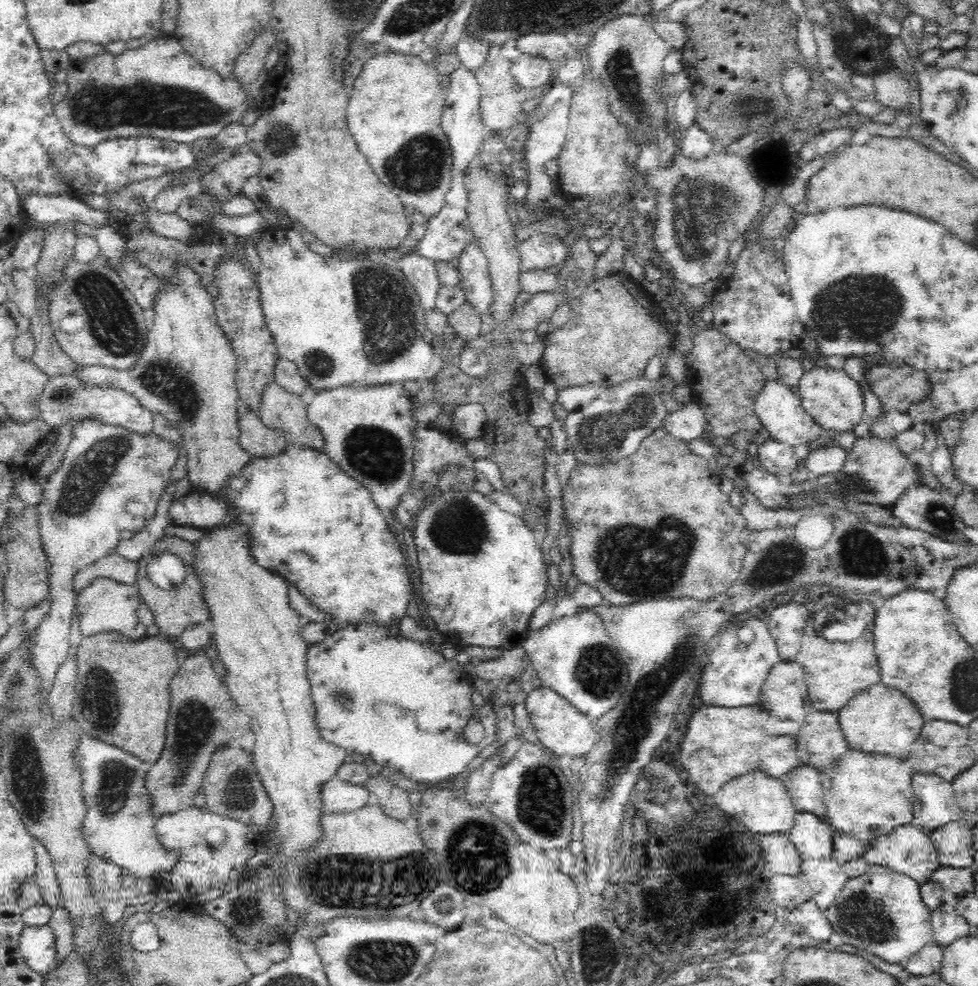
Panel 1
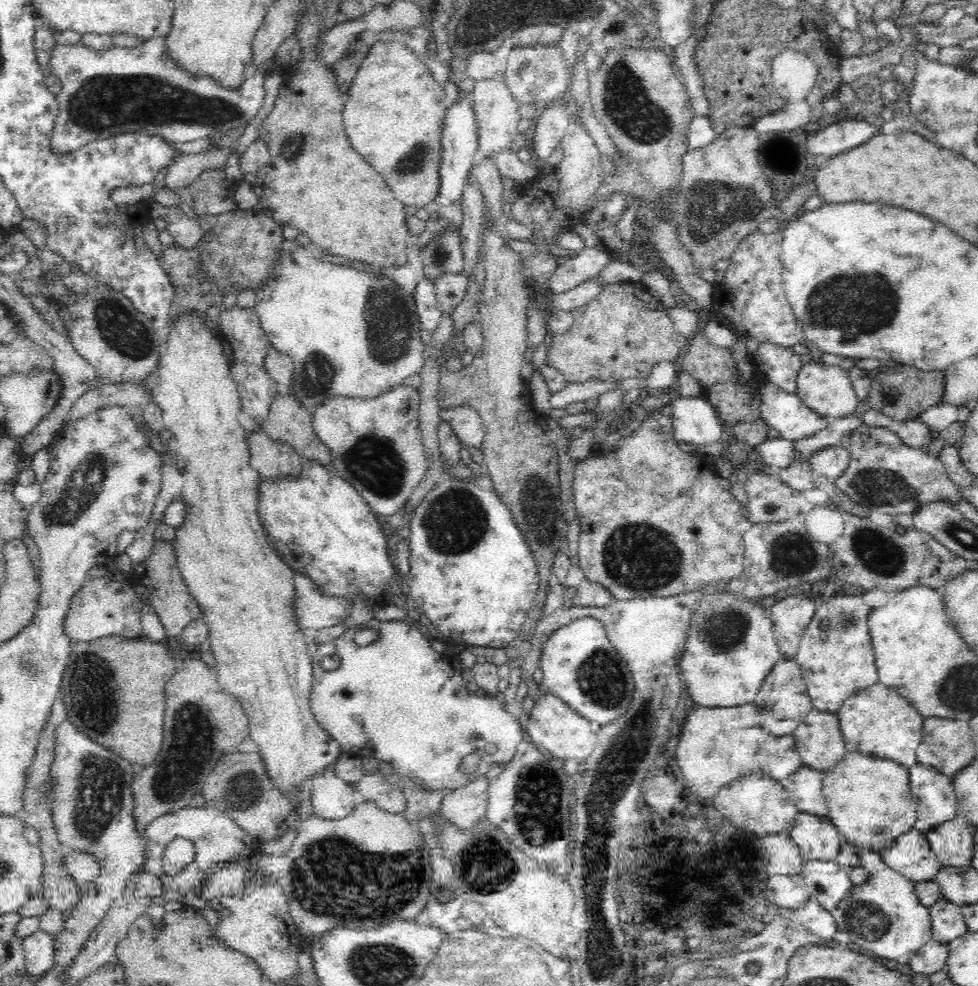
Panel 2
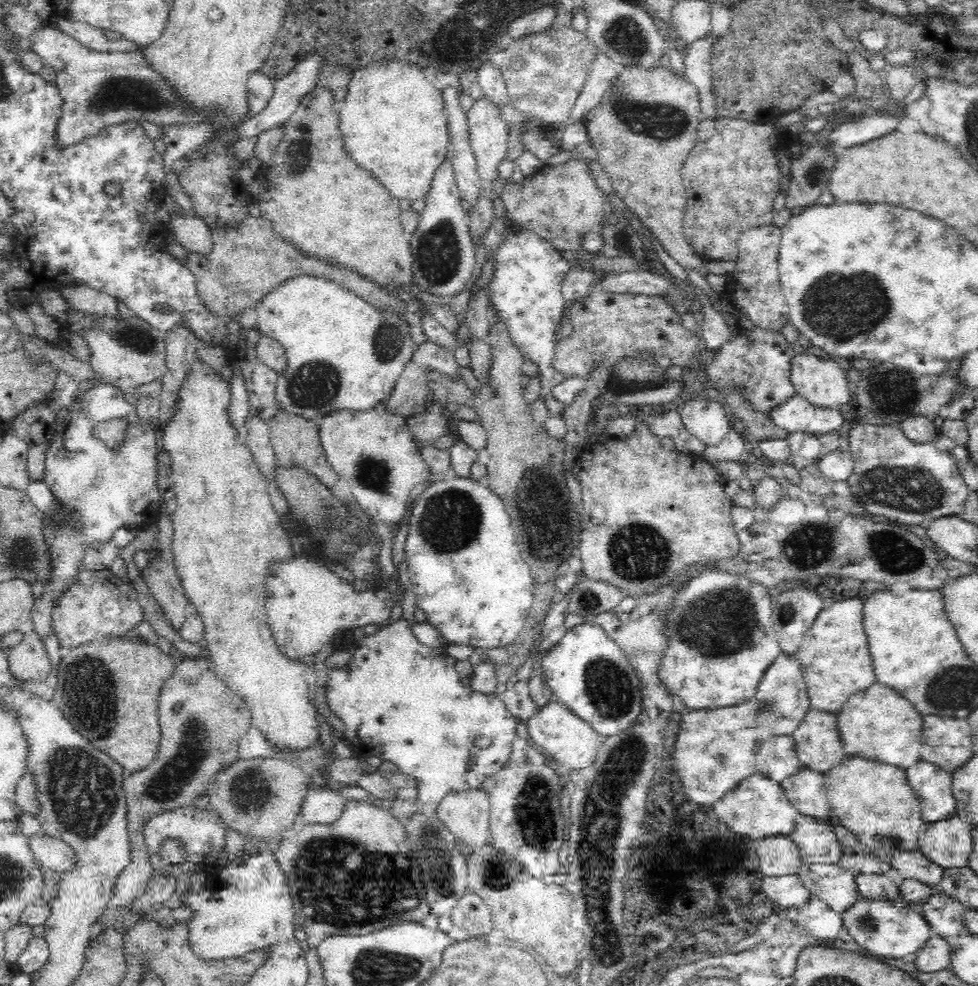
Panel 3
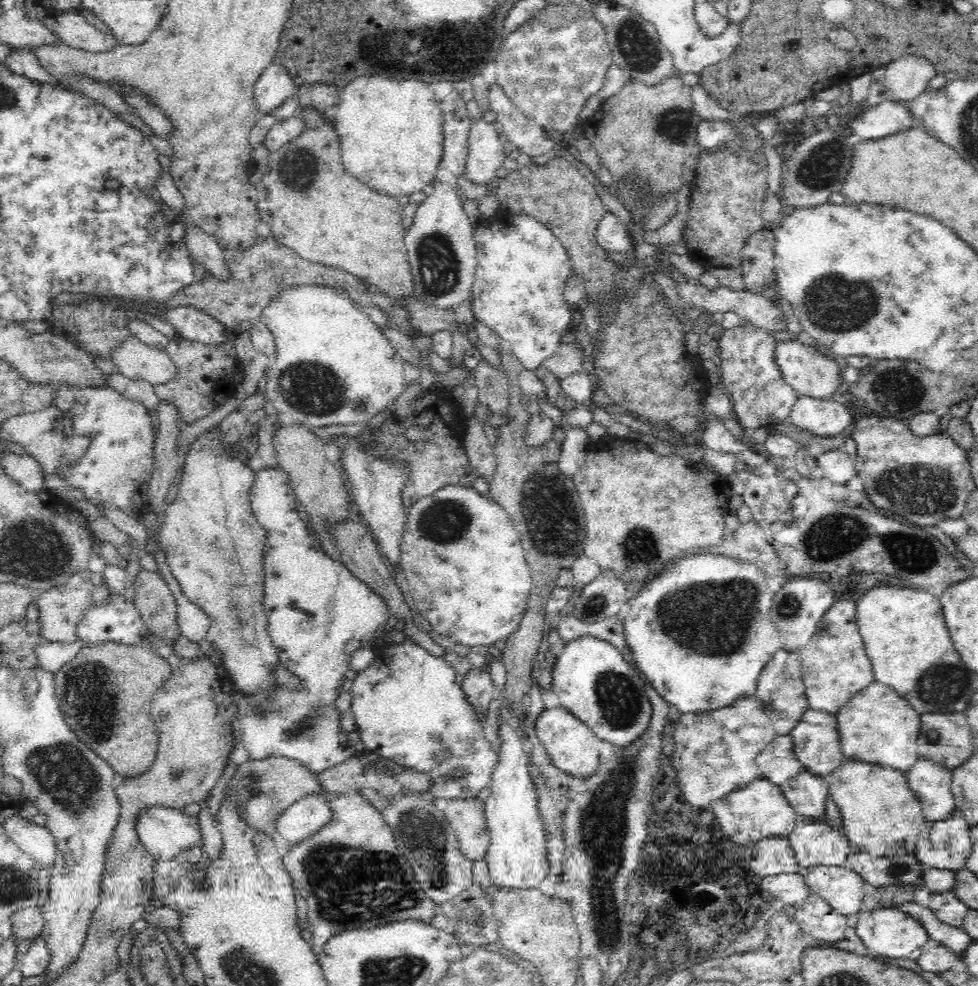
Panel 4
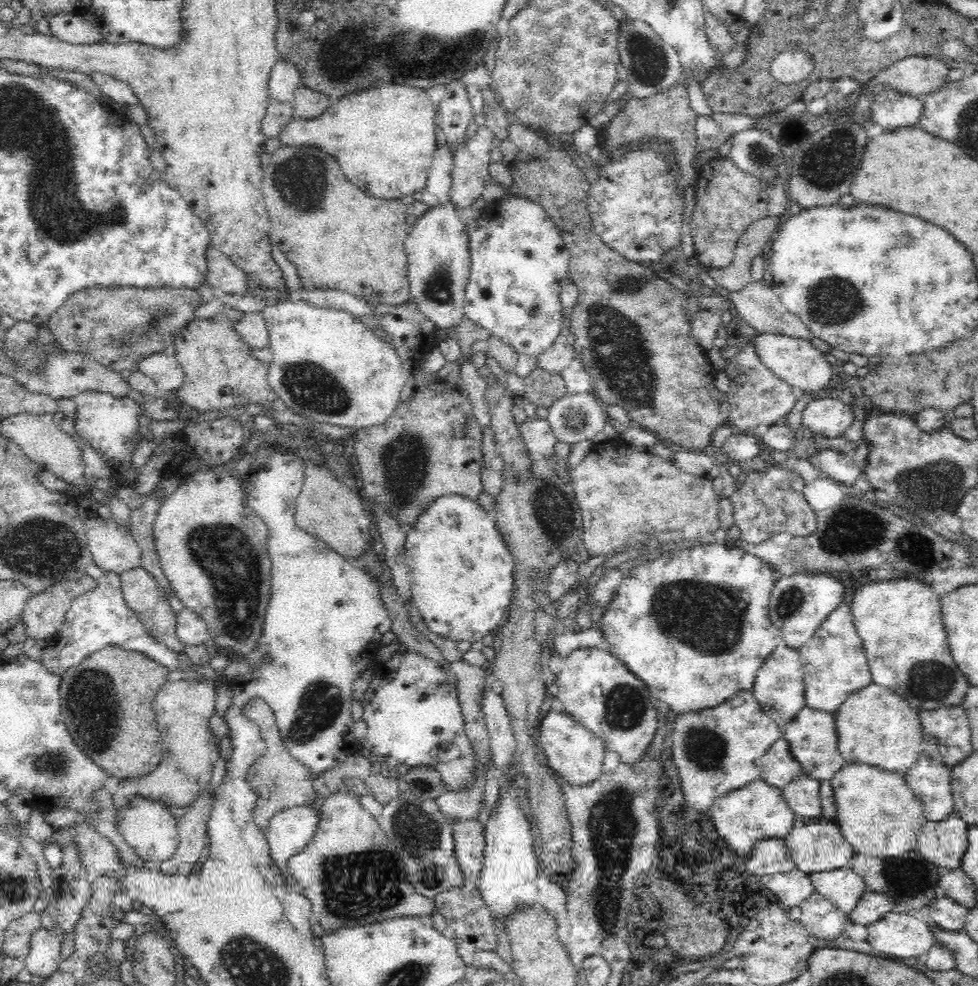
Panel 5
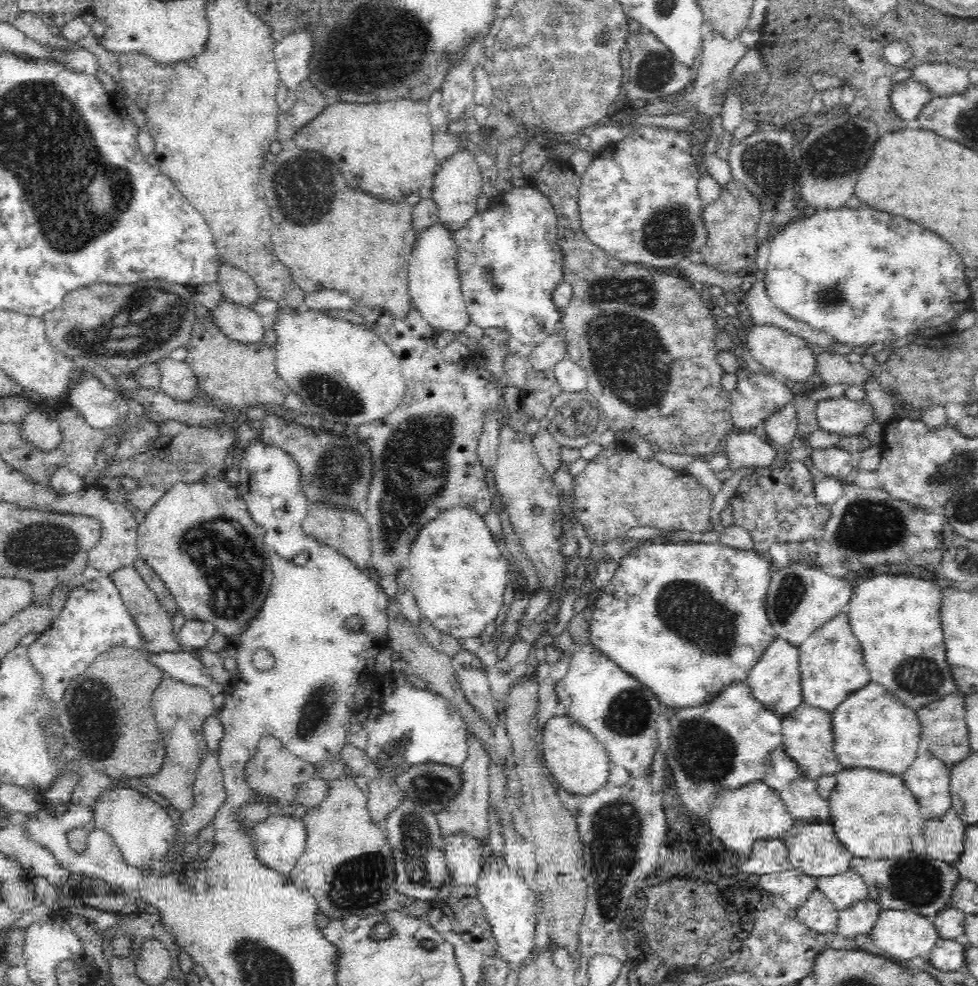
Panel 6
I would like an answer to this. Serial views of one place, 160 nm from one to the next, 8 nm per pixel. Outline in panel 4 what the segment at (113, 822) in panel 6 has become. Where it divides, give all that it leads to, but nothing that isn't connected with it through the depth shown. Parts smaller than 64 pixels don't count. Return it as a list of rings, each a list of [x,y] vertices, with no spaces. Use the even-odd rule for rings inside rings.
[[[160,805],[144,808],[140,812],[140,816],[136,818],[135,829],[142,846],[156,861],[174,859],[182,849],[187,849],[192,845],[202,846],[198,816],[188,816],[180,809],[172,809]]]

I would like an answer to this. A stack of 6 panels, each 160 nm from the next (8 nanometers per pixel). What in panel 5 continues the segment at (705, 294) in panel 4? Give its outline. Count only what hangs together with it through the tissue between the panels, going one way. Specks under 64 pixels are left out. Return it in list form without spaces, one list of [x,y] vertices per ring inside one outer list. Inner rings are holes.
[[[763,280],[752,281],[730,294],[736,315],[760,333],[783,333],[785,336],[812,340],[815,336],[799,316],[787,311],[774,291]]]

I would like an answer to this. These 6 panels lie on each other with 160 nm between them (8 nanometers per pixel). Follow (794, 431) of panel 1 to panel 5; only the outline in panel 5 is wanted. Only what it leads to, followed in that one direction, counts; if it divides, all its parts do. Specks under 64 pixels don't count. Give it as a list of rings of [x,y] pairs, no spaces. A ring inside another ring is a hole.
[[[831,396],[813,399],[802,410],[802,422],[806,423],[816,435],[836,438],[843,436],[854,422],[854,410],[851,404]]]

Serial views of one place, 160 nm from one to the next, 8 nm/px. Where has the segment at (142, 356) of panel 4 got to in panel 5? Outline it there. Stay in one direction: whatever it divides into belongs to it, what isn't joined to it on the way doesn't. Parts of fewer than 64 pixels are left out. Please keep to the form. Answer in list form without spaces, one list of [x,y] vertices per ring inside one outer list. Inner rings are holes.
[[[150,354],[138,362],[137,370],[152,377],[160,393],[175,393],[184,384],[186,373],[176,355]]]

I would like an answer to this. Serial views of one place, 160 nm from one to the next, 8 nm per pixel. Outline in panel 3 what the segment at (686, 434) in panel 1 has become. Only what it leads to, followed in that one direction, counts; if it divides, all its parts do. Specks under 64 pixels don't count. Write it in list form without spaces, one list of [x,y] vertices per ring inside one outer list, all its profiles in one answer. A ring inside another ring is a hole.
[[[704,395],[686,401],[680,408],[680,416],[686,428],[709,446],[718,446],[731,431],[722,402],[710,400]]]

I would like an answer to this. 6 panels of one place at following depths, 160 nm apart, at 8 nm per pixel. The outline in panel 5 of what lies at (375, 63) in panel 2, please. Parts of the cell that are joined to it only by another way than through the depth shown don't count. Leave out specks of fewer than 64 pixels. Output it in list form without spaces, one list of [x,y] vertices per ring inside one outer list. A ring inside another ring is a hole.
[[[382,86],[370,92],[348,94],[337,103],[334,102],[313,119],[292,119],[278,134],[277,138],[286,148],[314,146],[332,154],[346,178],[376,198],[398,199],[413,196],[415,192],[426,189],[430,168],[433,165],[437,141],[438,111],[426,93],[426,89],[412,86]]]

